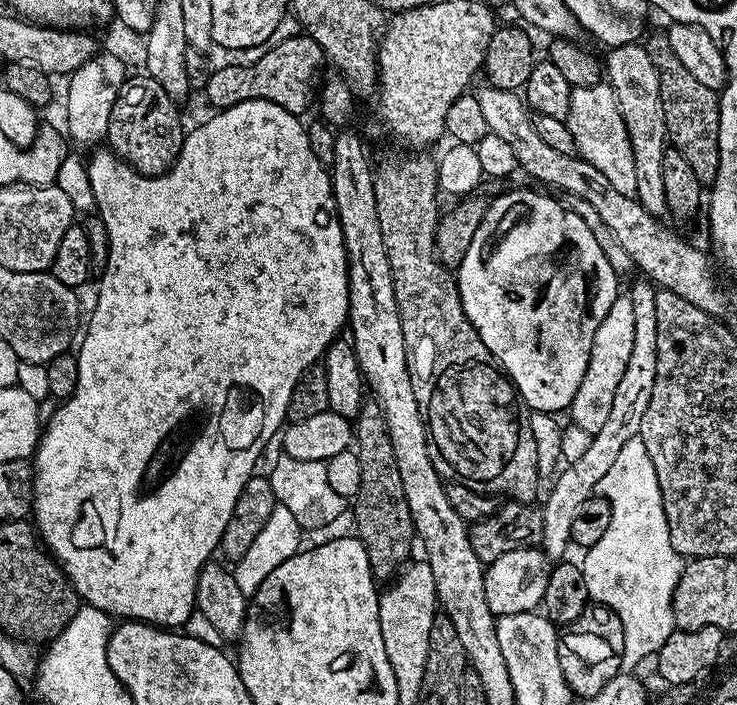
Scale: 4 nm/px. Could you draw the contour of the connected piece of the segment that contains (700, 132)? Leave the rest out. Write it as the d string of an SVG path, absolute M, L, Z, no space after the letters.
M658 34L646 47L652 55L658 78L661 80L662 107L665 111L667 143L690 162L695 177L703 186L716 181L720 151L718 150L718 126L720 125L720 98L714 89L702 86L679 62L664 34Z

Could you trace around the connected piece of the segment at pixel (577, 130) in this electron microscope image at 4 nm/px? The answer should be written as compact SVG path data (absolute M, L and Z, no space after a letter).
M601 82L594 86L582 86L572 89L570 98L570 114L566 121L570 134L574 134L576 152L590 166L598 166L602 174L606 174L606 182L617 188L621 194L636 195L636 187L632 182L620 180L620 172L632 178L635 174L634 158L628 132L624 128L623 118L620 117L615 91L608 82Z

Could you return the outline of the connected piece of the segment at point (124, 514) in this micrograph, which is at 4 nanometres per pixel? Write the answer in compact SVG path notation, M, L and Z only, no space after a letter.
M252 100L252 101L242 101L242 102L238 102L238 104L237 104L237 105L232 105L232 106L230 106L230 107L229 107L229 108L226 108L226 109L223 109L223 110L220 110L220 111L217 111L217 112L216 112L216 113L215 113L215 116L213 116L213 117L212 117L212 118L210 118L210 119L209 119L209 120L208 120L208 121L207 121L207 122L205 122L205 124L199 124L199 123L197 123L197 124L196 124L196 125L195 125L195 127L193 127L193 128L194 128L194 130L193 130L193 132L192 132L192 129L191 129L191 131L189 131L189 132L188 132L188 133L187 133L187 135L185 135L185 138L184 138L184 145L183 145L183 146L182 146L182 150L181 150L181 151L180 151L180 157L178 157L178 159L177 159L177 160L175 160L175 161L174 161L174 163L173 163L173 164L172 164L172 166L171 166L171 168L169 168L169 169L168 169L168 171L166 171L166 172L163 172L163 173L162 173L162 174L161 174L161 175L160 175L160 176L143 176L143 175L142 175L142 174L141 174L141 172L136 172L136 171L134 171L134 169L132 169L132 167L131 167L131 166L130 166L130 165L129 165L129 164L127 164L127 163L126 163L126 161L124 161L124 160L121 160L121 159L120 159L120 157L119 157L119 156L117 156L117 155L116 155L116 153L115 153L115 152L113 152L113 151L111 151L111 150L103 150L103 151L104 151L104 152L96 152L96 153L94 153L94 154L93 154L93 156L92 156L92 157L90 157L90 158L89 158L89 160L88 160L88 188L89 188L89 190L90 190L90 191L92 191L92 200L93 200L93 202L94 202L94 203L96 203L96 208L97 208L97 209L96 209L96 208L95 208L95 211L96 211L96 212L97 212L97 213L98 213L98 215L99 215L99 218L100 218L100 220L101 220L101 222L102 222L102 223L104 223L104 225L105 225L105 226L106 226L106 234L107 234L107 235L108 235L108 261L107 261L107 262L106 262L106 266L105 266L105 267L104 267L104 270L103 270L103 272L101 272L101 273L99 273L99 276L98 276L98 280L100 280L100 289L98 289L98 290L97 290L97 292L96 292L96 305L94 305L94 306L93 306L93 308L92 308L92 313L90 313L90 314L89 314L89 316L88 316L88 313L87 313L87 316L86 316L86 328L87 328L87 324L88 324L88 333L86 333L86 334L85 334L85 336L84 336L84 341L82 341L82 342L81 342L81 344L80 344L80 352L79 352L79 351L77 351L77 352L76 352L76 353L75 353L75 358L76 358L76 361L77 361L77 362L78 362L78 386L77 386L77 387L76 387L76 389L75 389L75 390L74 390L74 394L73 394L73 395L72 395L72 396L71 396L71 397L70 397L70 399L69 399L69 400L66 400L66 401L63 401L63 403L61 403L61 404L60 404L60 405L59 405L59 407L60 407L60 409L58 409L58 410L57 410L57 412L56 412L56 413L54 413L54 414L53 414L53 416L52 416L52 417L50 417L50 418L49 418L49 420L48 420L48 417L47 417L47 420L46 420L46 423L45 423L45 424L44 424L44 425L43 425L43 428L42 428L42 431L41 431L41 434L40 434L40 442L39 442L39 444L37 444L37 446L36 446L36 451L35 451L35 453L34 453L34 471L33 471L33 474L32 474L32 510L31 510L31 515L32 515L32 516L33 516L33 517L35 517L35 516L36 516L36 520L35 520L35 519L34 519L34 527L35 527L35 529L36 529L36 531L37 531L37 533L38 533L38 535L39 535L39 537L40 537L40 539L41 539L41 541L42 541L42 543L43 543L43 545L44 545L44 547L45 547L45 548L47 548L47 549L48 549L48 551L49 551L49 552L51 552L51 553L52 553L52 555L53 555L53 557L55 557L55 559L56 559L56 560L57 560L57 561L59 561L59 563L60 563L60 564L61 564L61 565L62 565L62 567L63 567L63 569L64 569L64 573L66 573L66 574L67 574L67 576L68 576L68 581L70 581L70 582L71 582L71 584L72 584L72 585L73 585L73 586L74 586L74 590L75 590L75 591L76 591L76 592L79 592L79 593L80 593L80 599L81 599L81 601L83 601L83 603L84 603L84 604L85 604L85 605L87 605L87 607L89 607L89 608L97 608L97 609L98 609L98 610L102 610L102 611L103 611L103 612L107 612L107 613L108 613L108 615L109 615L109 616L111 616L111 617L113 617L113 618L123 618L123 619L124 619L124 620L125 620L125 621L128 621L128 622L143 622L143 623L146 623L146 624L151 624L151 625L153 625L153 626L159 626L159 627L161 627L161 628L163 628L163 629L165 629L165 630L176 630L176 629L179 629L179 628L180 628L180 627L181 627L181 626L184 626L184 625L185 625L185 624L186 624L186 623L187 623L187 621L188 621L188 619L190 619L190 617L191 617L191 616L192 616L192 614L193 614L193 611L194 611L194 609L195 609L195 606L196 606L196 587L197 587L197 586L198 586L198 574L199 574L199 573L200 573L200 571L201 571L201 570L202 570L202 566L203 566L203 565L204 565L204 564L207 564L207 563L208 563L208 561L209 561L209 560L211 560L211 559L213 559L213 556L214 556L214 553L215 553L215 552L216 552L216 551L217 551L217 549L219 549L219 546L220 546L220 539L221 539L221 538L222 538L222 530L226 530L226 522L230 522L230 514L231 514L231 513L232 513L232 511L233 511L233 510L234 510L234 502L238 502L238 494L242 494L242 486L246 486L246 482L247 482L247 481L248 481L248 480L249 480L249 479L250 479L250 477L252 477L252 475L253 475L253 474L254 474L254 473L255 473L255 472L256 472L256 471L257 471L257 468L256 468L256 463L258 463L258 462L259 462L259 460L260 460L260 455L262 455L262 454L263 454L263 452L264 452L264 447L266 447L266 446L267 446L267 444L268 444L268 443L270 443L270 442L271 442L271 440L272 440L272 435L274 435L274 434L275 434L275 432L276 432L276 431L277 431L277 432L276 432L276 435L277 435L277 433L279 433L279 432L280 432L280 431L281 431L281 428L282 428L282 425L283 425L283 424L284 424L284 423L285 423L285 420L286 420L286 417L287 417L287 415L288 415L288 407L289 407L289 406L290 406L290 405L291 405L291 404L292 404L292 402L293 402L293 399L294 399L294 397L295 397L295 396L296 396L296 395L297 395L297 392L298 392L298 385L299 385L299 383L300 383L300 381L301 381L301 380L303 380L303 379L305 379L305 376L306 376L306 373L307 373L307 372L304 372L304 371L306 371L306 370L307 370L307 368L308 368L308 367L310 367L310 366L311 366L311 364L312 364L312 363L314 363L314 362L315 362L315 360L316 360L316 363L317 363L317 361L319 361L319 360L320 360L320 359L321 359L321 357L323 357L323 354L324 354L324 351L326 351L326 350L327 350L327 349L328 349L328 348L329 348L329 346L330 346L330 345L332 345L332 341L333 341L333 340L335 340L335 339L337 339L337 337L339 337L339 336L340 336L340 335L341 335L341 333L343 333L343 332L340 332L340 331L342 331L342 330L343 330L343 328L344 328L344 331L345 331L345 328L346 328L346 325L347 325L347 324L348 324L348 251L347 251L347 250L346 250L346 246L345 246L345 245L344 245L344 235L343 235L343 234L342 234L342 226L341 226L341 225L340 225L340 219L339 219L339 218L338 218L338 214L337 214L337 213L336 213L336 203L335 203L335 202L334 202L334 194L333 194L333 193L332 193L332 177L331 177L331 175L330 175L330 172L329 172L329 169L328 169L328 168L327 168L327 167L326 167L326 166L325 166L325 165L324 165L324 164L323 164L323 162L321 162L321 161L320 161L320 159L319 159L319 158L317 158L317 157L316 157L316 155L315 155L315 154L314 154L314 150L310 150L310 138L309 138L309 137L308 137L308 129L307 129L307 127L305 127L305 125L304 125L304 124L303 124L303 123L302 123L302 124L301 124L301 125L300 125L300 121L302 121L302 120L301 120L301 117L300 117L300 116L299 116L299 115L296 115L296 114L294 114L294 113L291 113L291 112L289 112L289 110L288 110L288 109L284 109L284 108L283 108L283 107L282 107L282 106L280 106L280 105L276 105L276 104L275 104L275 103L274 103L274 102L272 102L272 101L264 101L264 100Z

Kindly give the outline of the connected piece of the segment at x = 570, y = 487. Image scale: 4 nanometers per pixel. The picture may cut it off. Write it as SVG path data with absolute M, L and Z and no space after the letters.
M647 278L639 279L626 292L630 306L634 306L634 350L630 350L630 362L626 362L626 370L622 370L622 378L618 381L618 390L614 390L614 403L610 406L610 415L606 417L606 426L595 432L589 450L582 454L582 458L565 463L559 469L558 475L551 481L553 484L548 497L542 501L544 513L539 547L552 562L560 562L567 557L564 555L572 544L570 530L578 509L586 498L594 495L598 482L602 482L610 466L614 466L622 446L639 437L640 427L646 418L646 406L650 406L650 394L654 394L654 378L658 370L658 288Z

